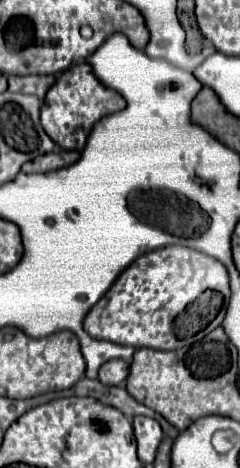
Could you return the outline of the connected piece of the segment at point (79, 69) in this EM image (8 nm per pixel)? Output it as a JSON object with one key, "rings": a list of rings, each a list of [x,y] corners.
{"rings":[[[79,63],[61,73],[55,85],[47,91],[45,103],[41,107],[41,125],[59,147],[63,147],[64,150],[83,151],[93,125],[105,115],[123,111],[125,105],[127,103],[119,93],[101,85],[101,81],[93,75],[89,63]]]}

